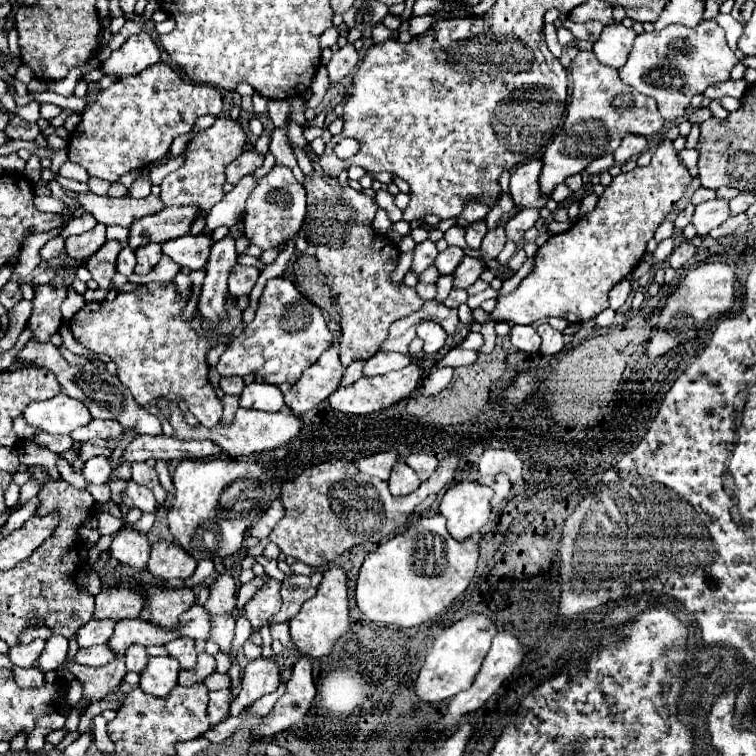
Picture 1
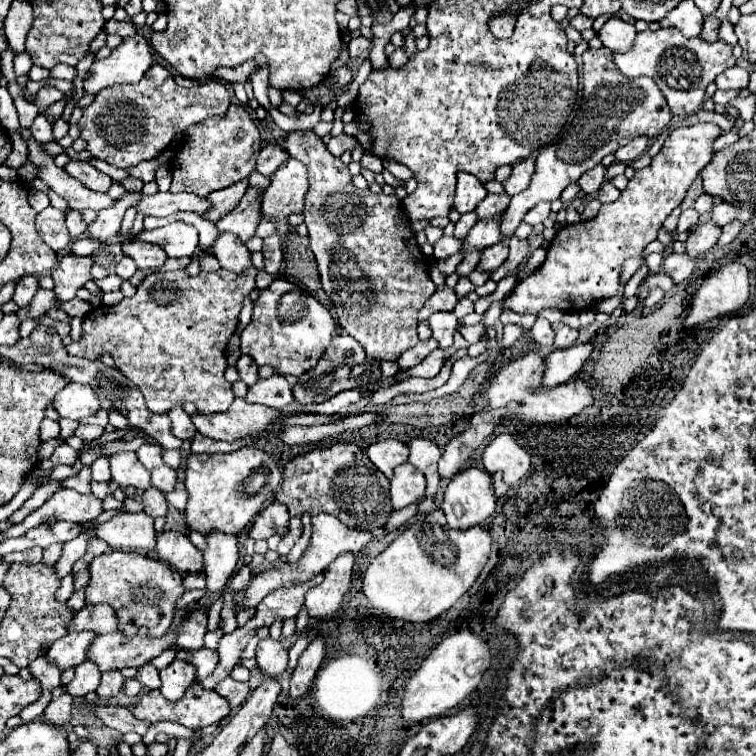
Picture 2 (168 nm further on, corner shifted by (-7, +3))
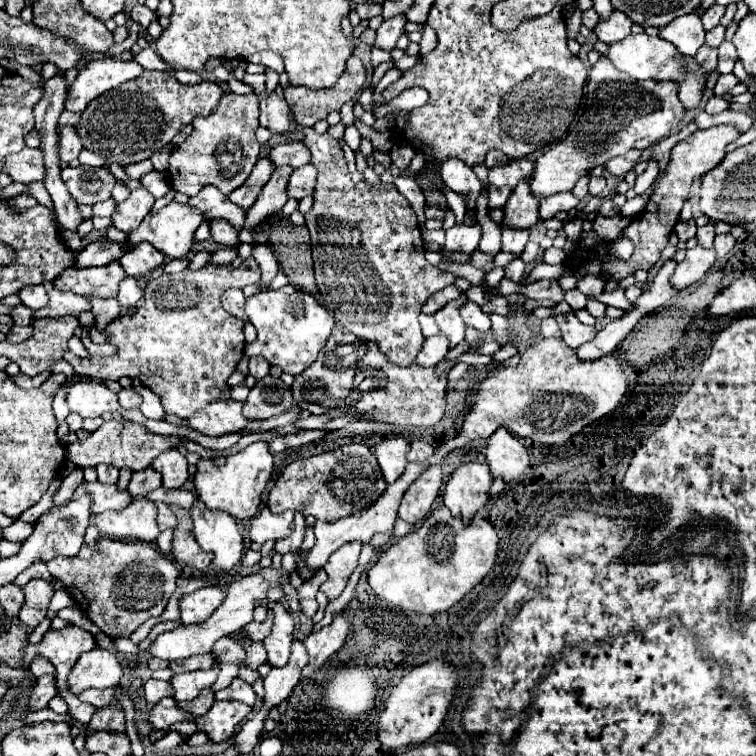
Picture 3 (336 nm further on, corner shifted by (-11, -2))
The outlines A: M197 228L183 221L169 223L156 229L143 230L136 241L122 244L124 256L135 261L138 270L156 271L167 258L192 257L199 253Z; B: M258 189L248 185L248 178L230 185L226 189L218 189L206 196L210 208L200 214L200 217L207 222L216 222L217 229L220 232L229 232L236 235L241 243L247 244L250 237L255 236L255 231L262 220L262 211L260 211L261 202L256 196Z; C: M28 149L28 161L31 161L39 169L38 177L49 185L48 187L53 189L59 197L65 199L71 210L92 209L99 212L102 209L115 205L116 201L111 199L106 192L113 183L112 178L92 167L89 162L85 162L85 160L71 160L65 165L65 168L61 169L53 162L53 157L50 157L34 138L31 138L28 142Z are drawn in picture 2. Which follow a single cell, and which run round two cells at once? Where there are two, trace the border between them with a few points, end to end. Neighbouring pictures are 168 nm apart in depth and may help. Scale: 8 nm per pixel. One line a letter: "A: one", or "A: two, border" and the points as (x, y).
A: two, border (136, 241), (143, 240), (158, 244), (168, 257)
B: two, border (249, 186), (234, 207), (216, 222)
C: two, border (64, 168), (69, 175), (77, 178), (85, 186), (92, 190), (105, 192)

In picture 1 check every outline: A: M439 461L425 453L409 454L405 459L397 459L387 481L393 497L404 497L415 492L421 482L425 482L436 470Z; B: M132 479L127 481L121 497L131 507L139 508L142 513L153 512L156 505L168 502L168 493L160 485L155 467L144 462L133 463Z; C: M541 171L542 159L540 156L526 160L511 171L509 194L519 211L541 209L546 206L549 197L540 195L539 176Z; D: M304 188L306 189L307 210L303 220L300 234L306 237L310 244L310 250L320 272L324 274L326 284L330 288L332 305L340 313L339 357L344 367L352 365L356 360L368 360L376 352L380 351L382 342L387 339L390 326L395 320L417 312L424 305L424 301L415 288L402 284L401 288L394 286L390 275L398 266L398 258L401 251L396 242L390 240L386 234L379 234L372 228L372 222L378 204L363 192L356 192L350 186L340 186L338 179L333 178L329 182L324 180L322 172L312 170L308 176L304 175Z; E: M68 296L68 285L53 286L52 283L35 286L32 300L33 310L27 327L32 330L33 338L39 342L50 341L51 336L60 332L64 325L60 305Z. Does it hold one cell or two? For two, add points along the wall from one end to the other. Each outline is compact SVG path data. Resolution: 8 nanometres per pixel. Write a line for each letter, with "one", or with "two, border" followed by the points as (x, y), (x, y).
A: two, border (405, 459), (405, 463), (415, 473), (420, 482)
B: two, border (131, 479), (144, 485), (150, 491), (157, 504)
C: one
D: one
E: one

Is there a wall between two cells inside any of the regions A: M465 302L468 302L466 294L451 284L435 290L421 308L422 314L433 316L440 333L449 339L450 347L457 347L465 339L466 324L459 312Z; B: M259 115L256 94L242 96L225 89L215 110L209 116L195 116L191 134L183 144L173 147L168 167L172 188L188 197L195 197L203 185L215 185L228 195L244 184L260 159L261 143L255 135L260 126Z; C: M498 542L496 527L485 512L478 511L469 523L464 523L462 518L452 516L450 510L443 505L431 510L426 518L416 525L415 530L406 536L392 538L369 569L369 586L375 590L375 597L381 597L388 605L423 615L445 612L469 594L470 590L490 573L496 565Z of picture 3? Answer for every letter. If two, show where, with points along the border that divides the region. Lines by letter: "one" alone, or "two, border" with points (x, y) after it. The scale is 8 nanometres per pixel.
A: two, border (462, 293), (454, 299), (447, 301), (431, 315)
B: one
C: one

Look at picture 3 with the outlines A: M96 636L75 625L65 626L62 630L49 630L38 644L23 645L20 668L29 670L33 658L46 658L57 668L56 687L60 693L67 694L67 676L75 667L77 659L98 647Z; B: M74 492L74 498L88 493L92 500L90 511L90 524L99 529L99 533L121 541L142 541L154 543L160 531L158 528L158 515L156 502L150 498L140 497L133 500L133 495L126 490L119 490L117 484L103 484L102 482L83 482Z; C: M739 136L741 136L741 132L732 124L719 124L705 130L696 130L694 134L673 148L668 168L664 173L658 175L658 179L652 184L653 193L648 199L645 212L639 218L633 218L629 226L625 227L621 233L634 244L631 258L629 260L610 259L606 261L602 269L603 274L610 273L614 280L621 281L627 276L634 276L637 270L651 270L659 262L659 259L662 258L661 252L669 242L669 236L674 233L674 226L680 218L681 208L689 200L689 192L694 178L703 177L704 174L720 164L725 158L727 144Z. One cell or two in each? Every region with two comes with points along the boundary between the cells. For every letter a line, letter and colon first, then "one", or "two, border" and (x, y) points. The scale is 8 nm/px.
A: one
B: two, border (133, 500), (119, 510), (105, 510), (92, 515)
C: one

